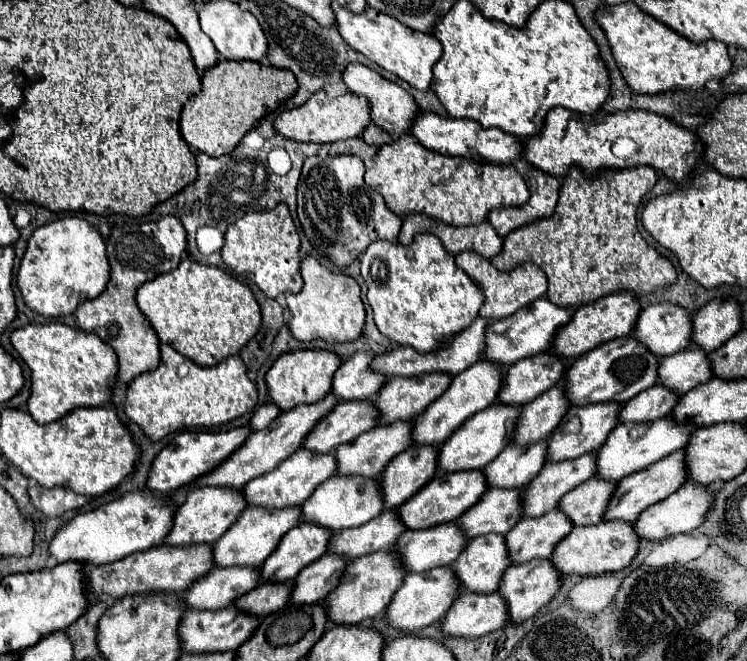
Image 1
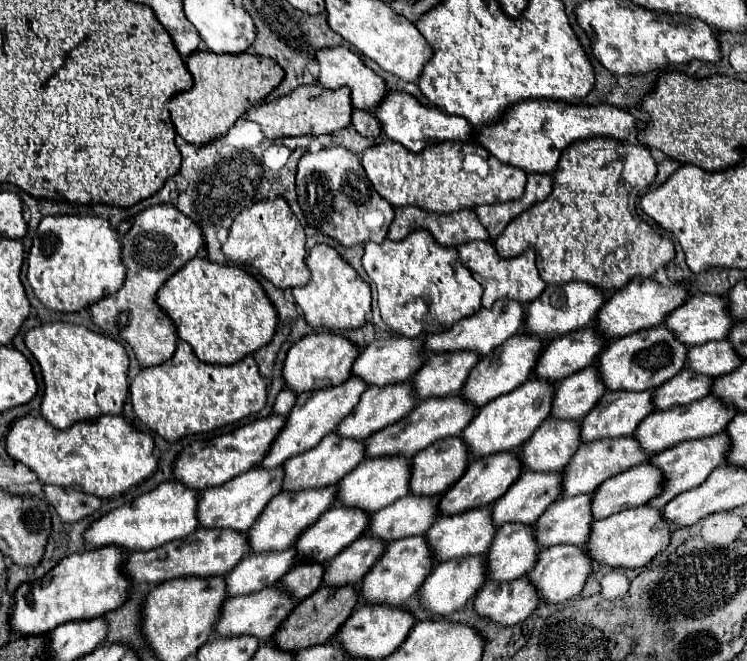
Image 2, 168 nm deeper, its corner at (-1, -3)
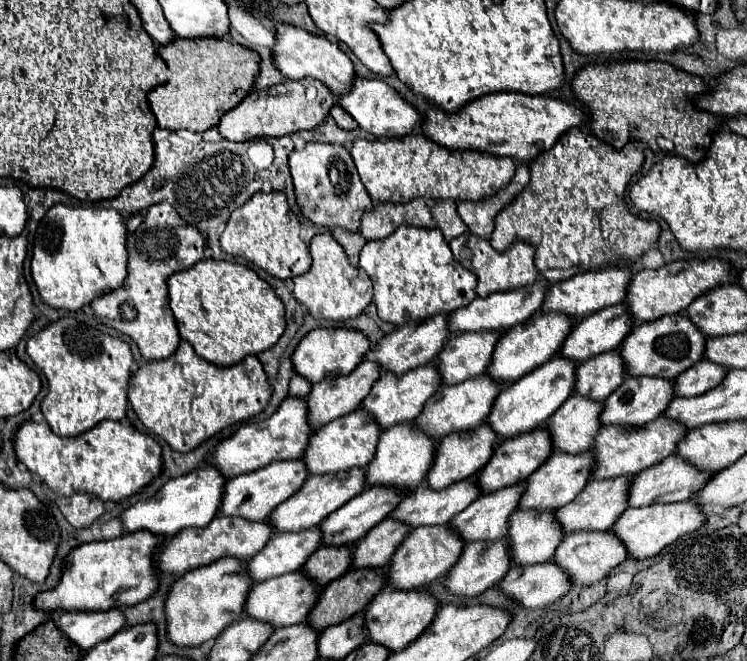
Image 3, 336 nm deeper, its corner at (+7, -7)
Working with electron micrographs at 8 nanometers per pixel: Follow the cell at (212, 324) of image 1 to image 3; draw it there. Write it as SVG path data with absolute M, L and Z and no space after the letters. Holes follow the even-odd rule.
M204 258L192 268L174 272L168 278L168 298L176 318L180 338L190 342L190 346L200 358L216 366L232 366L242 362L246 356L260 354L272 348L282 336L286 326L284 304L276 298L274 290L264 280L260 280L254 270L234 262L218 262L212 258Z

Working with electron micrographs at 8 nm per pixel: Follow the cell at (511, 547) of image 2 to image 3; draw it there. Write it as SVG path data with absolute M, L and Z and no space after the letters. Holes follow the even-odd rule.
M514 512L508 520L508 544L512 564L532 566L550 560L562 536L562 528L554 520L552 512Z

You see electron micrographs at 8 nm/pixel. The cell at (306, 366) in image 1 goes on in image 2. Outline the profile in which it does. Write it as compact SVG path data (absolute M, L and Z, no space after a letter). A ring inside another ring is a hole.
M312 332L298 340L286 356L284 362L284 380L290 390L302 394L306 390L326 388L332 384L342 384L346 378L352 376L352 364L358 358L360 350L348 338L334 334L334 332Z

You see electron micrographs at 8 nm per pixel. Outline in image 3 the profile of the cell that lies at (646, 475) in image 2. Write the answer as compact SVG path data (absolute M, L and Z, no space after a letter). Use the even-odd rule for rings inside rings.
M668 456L656 466L650 466L642 470L642 474L636 474L632 478L630 486L630 498L628 506L650 506L650 504L672 504L672 502L682 502L694 498L694 494L708 482L710 474L702 474L698 468L694 468L690 462L678 458L678 456Z

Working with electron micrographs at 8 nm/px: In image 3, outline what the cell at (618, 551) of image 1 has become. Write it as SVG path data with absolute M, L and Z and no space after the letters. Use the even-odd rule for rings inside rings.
M684 500L684 502L674 502L674 504L652 504L644 508L626 508L620 518L614 522L610 532L626 546L628 558L636 562L644 562L654 558L662 548L672 544L676 538L682 534L694 532L704 524L706 516L702 508L698 508L694 502Z

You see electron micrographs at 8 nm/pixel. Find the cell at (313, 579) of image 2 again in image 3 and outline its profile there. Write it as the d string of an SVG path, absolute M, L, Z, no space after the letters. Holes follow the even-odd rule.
M322 546L306 560L300 572L318 586L326 586L328 582L340 578L350 568L350 548L352 546L342 548Z

